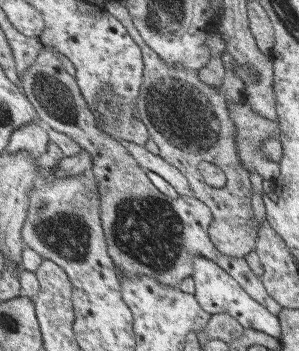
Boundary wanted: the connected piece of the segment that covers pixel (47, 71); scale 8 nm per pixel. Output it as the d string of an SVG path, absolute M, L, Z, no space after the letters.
M45 47L40 52L35 65L22 75L23 88L47 126L71 136L91 152L91 173L100 185L101 222L118 273L148 275L162 284L174 287L193 274L193 257L202 256L229 273L244 292L277 316L282 308L266 293L261 280L255 276L244 258L228 257L218 252L211 243L209 234L206 233L212 220L210 209L194 195L177 195L176 199L172 199L164 196L150 183L148 170L130 154L121 141L102 131L78 91L76 78L66 72L56 52L56 49L50 47Z

